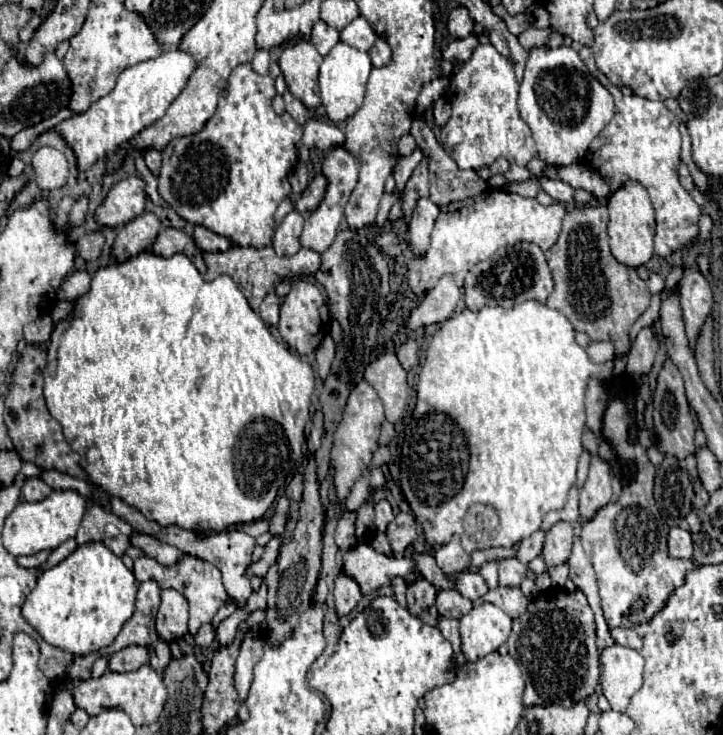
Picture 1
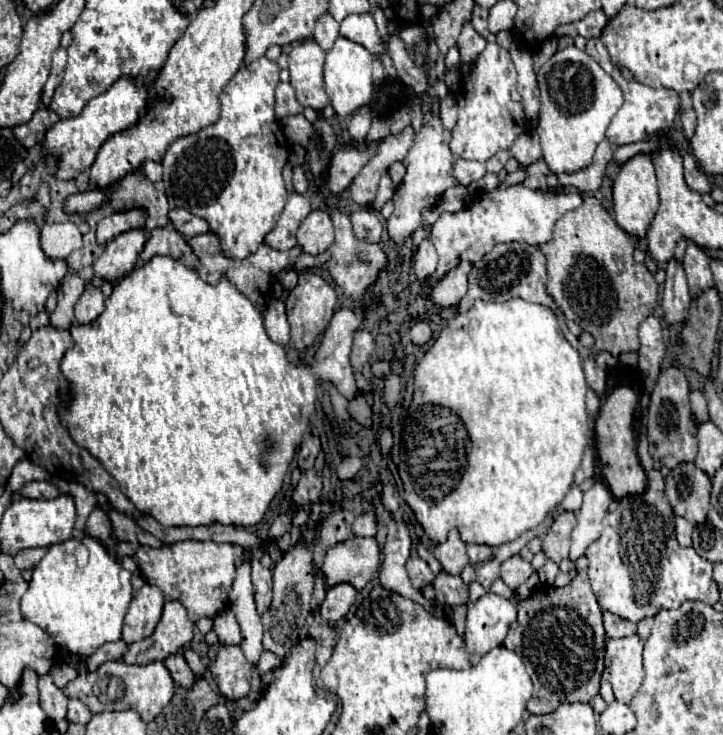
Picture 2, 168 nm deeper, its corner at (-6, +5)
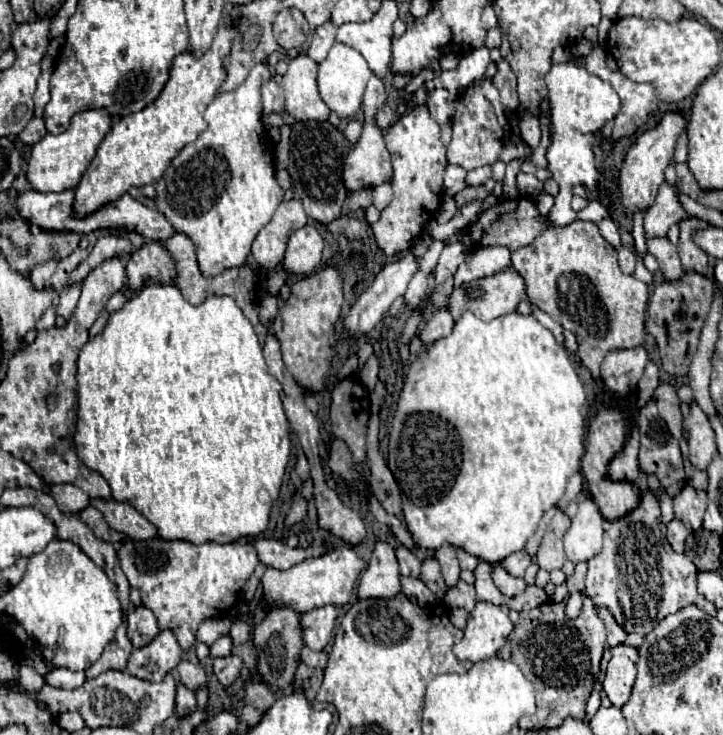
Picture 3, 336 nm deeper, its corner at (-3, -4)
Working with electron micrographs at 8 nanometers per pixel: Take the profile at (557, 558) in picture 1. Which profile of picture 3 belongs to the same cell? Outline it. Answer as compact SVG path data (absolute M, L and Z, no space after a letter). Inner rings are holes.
M558 511L552 517L552 521L550 521L550 525L546 529L546 535L544 535L542 543L540 543L538 555L536 555L540 569L546 569L546 571L562 569L562 565L566 561L564 547L562 547L562 537L568 531L568 527L570 527L570 519L562 511Z

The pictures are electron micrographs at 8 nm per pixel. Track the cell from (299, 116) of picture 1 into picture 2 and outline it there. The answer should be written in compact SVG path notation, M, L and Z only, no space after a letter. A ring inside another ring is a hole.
M279 82L277 86L277 102L275 102L275 112L279 118L287 116L287 114L301 114L303 106L297 102L295 98L295 90L291 84Z

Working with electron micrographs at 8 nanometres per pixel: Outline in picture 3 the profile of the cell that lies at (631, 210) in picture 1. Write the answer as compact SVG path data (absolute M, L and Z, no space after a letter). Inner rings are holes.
M668 111L660 117L660 121L654 129L644 131L636 139L636 143L628 149L624 165L620 169L620 185L618 185L620 199L622 199L628 213L634 213L638 209L648 209L654 203L658 187L664 181L664 169L672 161L676 141L684 129L686 129L686 117L682 113Z

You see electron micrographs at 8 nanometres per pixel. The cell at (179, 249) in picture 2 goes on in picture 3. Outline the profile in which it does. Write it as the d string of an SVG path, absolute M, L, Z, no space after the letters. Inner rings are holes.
M146 241L130 255L130 261L126 263L126 277L128 289L140 291L146 283L172 283L176 267L168 251L158 241Z

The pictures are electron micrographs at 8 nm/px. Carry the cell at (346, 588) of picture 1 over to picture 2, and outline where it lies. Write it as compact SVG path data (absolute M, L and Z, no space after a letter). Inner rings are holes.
M341 582L337 586L327 588L327 596L321 604L321 616L329 624L339 622L343 616L347 616L347 612L353 606L355 598L357 598L357 590L347 582Z

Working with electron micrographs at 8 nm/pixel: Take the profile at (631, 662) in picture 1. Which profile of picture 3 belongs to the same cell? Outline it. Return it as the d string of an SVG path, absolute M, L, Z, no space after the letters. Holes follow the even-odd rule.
M618 645L612 649L612 659L608 661L602 687L614 707L622 707L632 693L636 679L636 661L638 649L628 645Z

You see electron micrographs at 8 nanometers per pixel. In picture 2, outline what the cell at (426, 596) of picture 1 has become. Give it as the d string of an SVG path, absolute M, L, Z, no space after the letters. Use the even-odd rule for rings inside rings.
M409 558L407 560L407 574L409 574L413 588L417 588L417 590L429 586L435 580L435 574L429 570L427 562L421 558Z

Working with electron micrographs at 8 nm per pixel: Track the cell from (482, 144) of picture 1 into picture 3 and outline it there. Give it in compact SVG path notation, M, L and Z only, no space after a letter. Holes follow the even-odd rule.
M490 63L486 75L478 79L474 85L470 85L460 95L456 105L456 115L452 119L452 141L448 145L448 163L460 165L466 171L482 167L482 165L492 165L494 161L498 161L498 155L506 139L506 133L504 133L506 113L500 103L500 93L490 81L494 73L496 73L496 65Z

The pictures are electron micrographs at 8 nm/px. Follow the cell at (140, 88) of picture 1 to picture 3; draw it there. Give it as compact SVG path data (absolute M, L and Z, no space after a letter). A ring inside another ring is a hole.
M104 109L80 111L72 117L70 127L64 133L60 135L46 133L38 143L34 143L26 171L26 179L34 187L34 191L58 193L58 191L74 189L80 183L82 173L90 165L100 141L110 131L110 127L112 127L112 119Z

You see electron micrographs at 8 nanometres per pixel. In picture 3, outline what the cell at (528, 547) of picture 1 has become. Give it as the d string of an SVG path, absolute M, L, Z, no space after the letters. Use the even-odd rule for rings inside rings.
M516 551L512 555L508 555L506 559L500 561L500 565L514 577L524 577L524 571L526 567L530 565L530 557L526 551Z

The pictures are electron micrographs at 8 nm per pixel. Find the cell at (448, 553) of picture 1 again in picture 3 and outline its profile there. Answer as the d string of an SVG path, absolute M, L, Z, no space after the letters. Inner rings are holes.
M442 545L436 553L434 553L436 559L440 559L440 565L442 565L442 575L444 575L444 581L448 587L454 587L460 579L460 567L458 567L458 559L456 559L456 551L452 545Z

